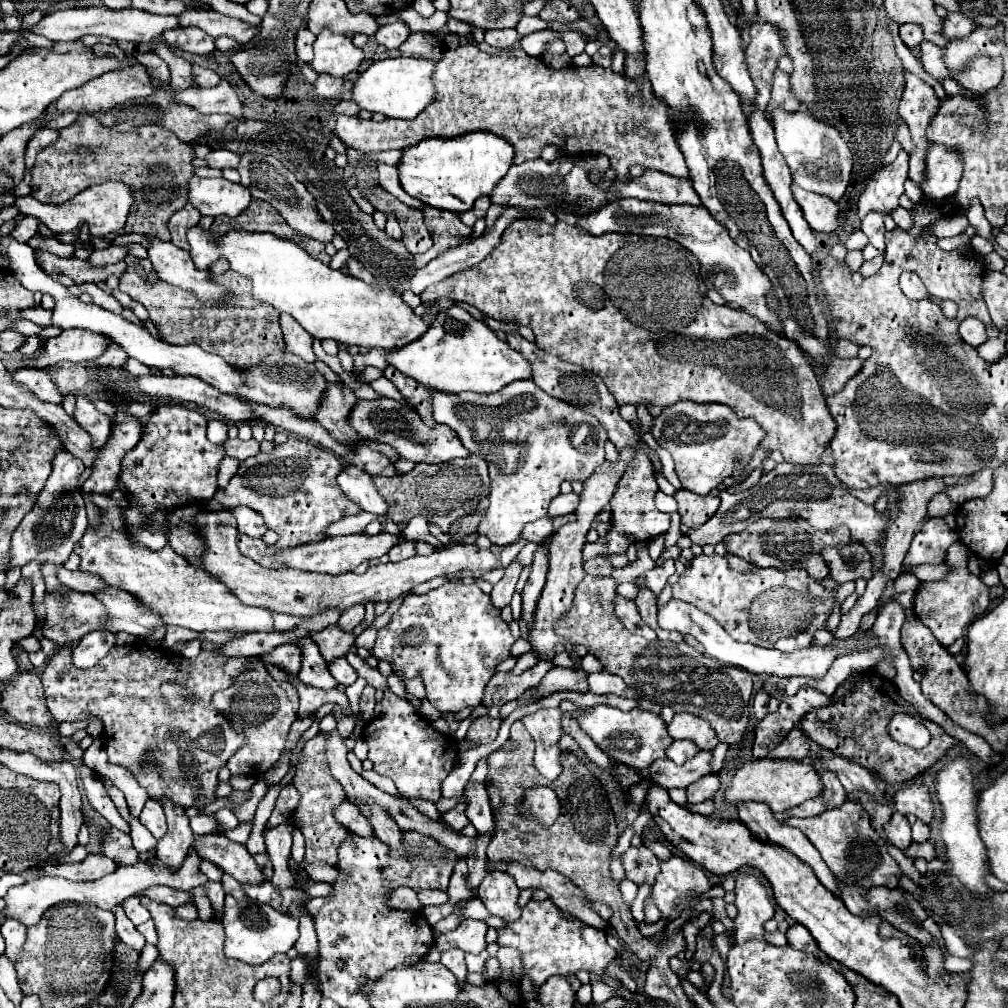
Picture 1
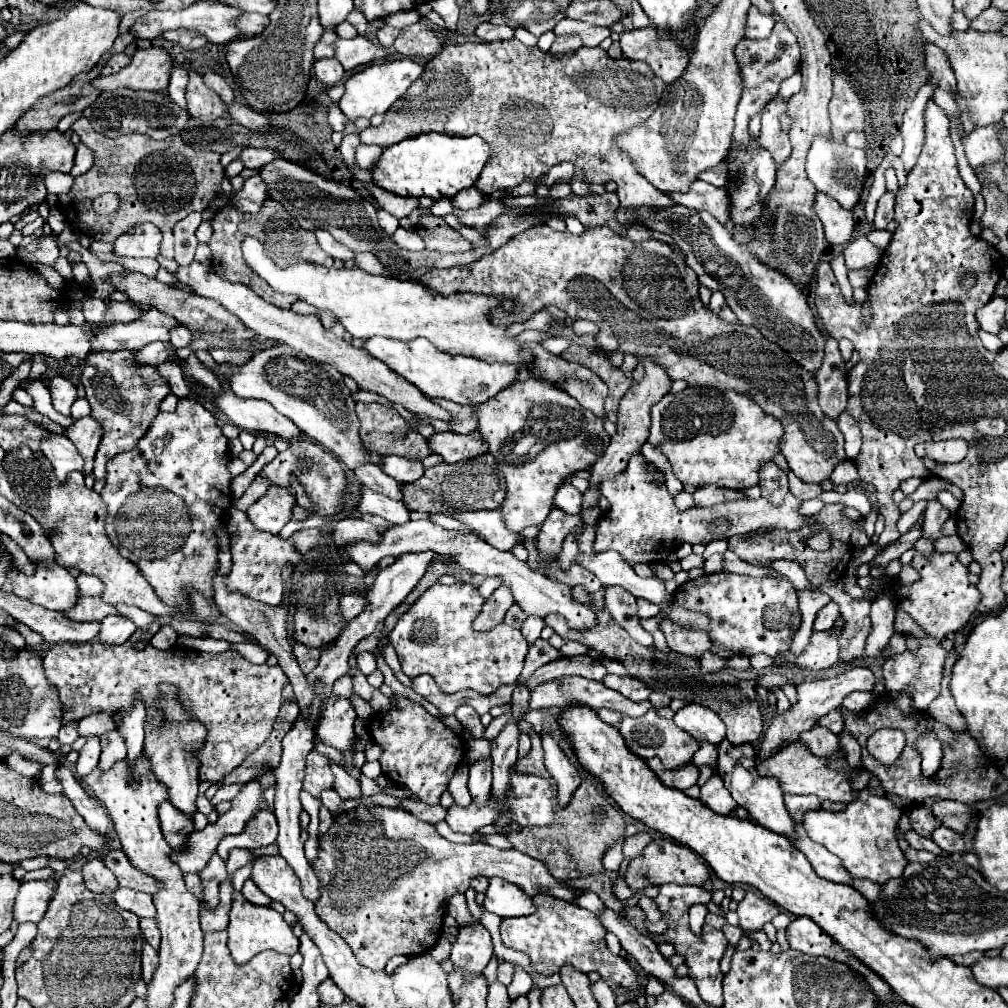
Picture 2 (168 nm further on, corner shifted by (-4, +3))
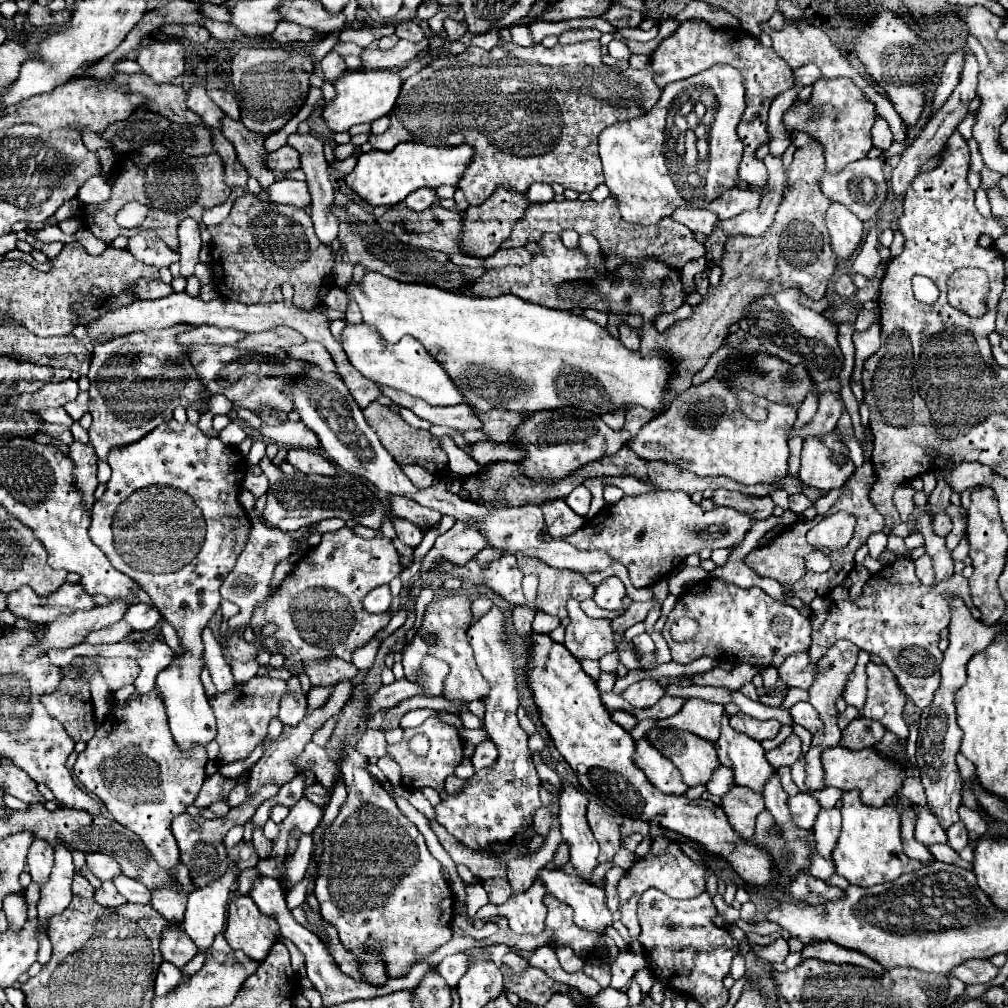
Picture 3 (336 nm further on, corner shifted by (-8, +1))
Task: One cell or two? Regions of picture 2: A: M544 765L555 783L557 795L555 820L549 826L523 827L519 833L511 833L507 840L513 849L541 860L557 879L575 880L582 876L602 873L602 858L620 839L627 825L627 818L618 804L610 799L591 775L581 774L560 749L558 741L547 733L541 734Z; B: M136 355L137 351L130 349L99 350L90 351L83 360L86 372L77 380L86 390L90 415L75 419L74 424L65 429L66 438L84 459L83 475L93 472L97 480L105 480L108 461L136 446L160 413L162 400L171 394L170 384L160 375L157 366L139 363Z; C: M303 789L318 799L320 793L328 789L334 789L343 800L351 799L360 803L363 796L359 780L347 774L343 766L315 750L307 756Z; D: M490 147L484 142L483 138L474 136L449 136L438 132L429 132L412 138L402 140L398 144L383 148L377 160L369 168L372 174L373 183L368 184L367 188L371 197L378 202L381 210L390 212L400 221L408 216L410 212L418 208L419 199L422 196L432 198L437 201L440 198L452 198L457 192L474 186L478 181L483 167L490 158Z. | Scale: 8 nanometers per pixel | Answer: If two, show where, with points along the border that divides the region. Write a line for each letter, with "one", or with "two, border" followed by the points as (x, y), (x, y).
A: two, border (583, 776), (565, 807), (555, 803)
B: two, border (89, 416), (101, 428), (101, 437), (92, 462), (93, 471)
C: two, border (329, 760), (326, 764), (333, 776), (333, 788)
D: two, border (373, 183), (383, 191), (393, 193), (396, 196), (415, 196), (419, 198)

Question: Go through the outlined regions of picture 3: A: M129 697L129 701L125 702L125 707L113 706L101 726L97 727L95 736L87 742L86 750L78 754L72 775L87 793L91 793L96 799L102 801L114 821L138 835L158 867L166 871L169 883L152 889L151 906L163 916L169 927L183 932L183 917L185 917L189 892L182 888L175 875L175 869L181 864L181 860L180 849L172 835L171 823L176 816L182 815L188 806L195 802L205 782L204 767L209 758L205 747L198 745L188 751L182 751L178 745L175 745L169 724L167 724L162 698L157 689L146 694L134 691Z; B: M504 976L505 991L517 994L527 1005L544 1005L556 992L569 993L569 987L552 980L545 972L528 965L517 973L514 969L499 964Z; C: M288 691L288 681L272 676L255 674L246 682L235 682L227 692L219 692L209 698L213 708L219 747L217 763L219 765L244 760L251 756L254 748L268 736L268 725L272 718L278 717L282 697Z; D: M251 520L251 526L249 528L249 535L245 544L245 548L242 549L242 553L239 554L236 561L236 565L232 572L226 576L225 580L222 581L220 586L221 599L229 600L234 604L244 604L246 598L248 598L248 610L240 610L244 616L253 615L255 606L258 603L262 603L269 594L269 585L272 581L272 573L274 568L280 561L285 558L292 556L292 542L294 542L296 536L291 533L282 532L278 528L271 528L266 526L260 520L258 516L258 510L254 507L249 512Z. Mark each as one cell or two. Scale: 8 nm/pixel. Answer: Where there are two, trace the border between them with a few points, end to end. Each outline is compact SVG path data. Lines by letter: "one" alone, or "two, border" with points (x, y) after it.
A: one
B: one
C: one
D: one

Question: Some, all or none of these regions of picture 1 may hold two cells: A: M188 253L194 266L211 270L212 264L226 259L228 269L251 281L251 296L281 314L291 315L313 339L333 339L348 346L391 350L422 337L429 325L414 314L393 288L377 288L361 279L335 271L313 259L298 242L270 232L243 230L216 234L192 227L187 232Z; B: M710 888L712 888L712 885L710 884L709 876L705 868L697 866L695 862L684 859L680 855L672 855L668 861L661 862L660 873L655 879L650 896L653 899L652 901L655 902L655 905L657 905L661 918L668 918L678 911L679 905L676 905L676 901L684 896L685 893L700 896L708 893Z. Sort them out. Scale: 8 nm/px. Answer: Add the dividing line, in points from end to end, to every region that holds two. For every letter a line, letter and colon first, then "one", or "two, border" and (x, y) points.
A: one
B: one

